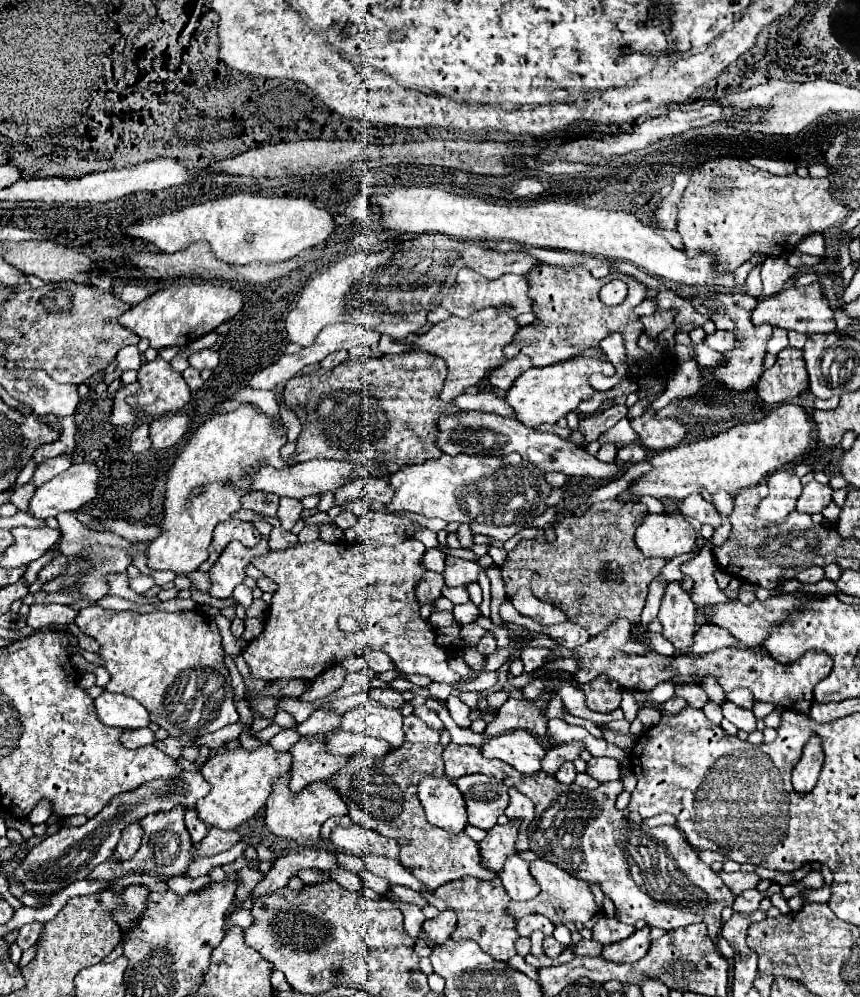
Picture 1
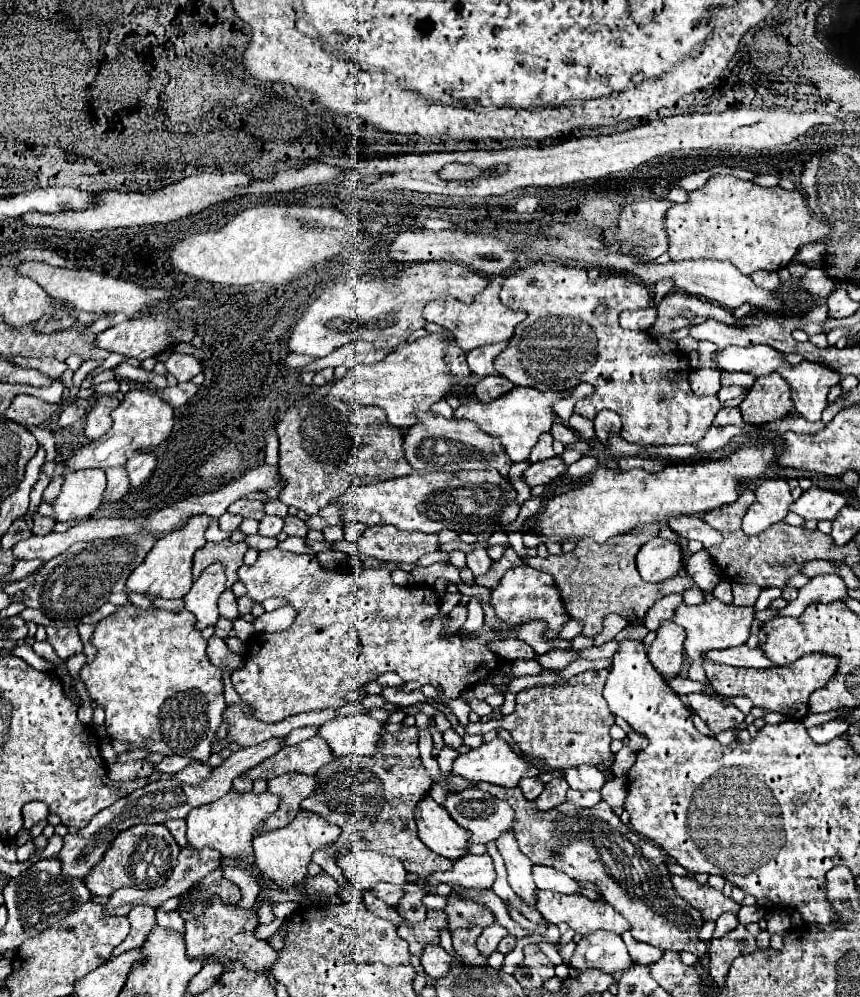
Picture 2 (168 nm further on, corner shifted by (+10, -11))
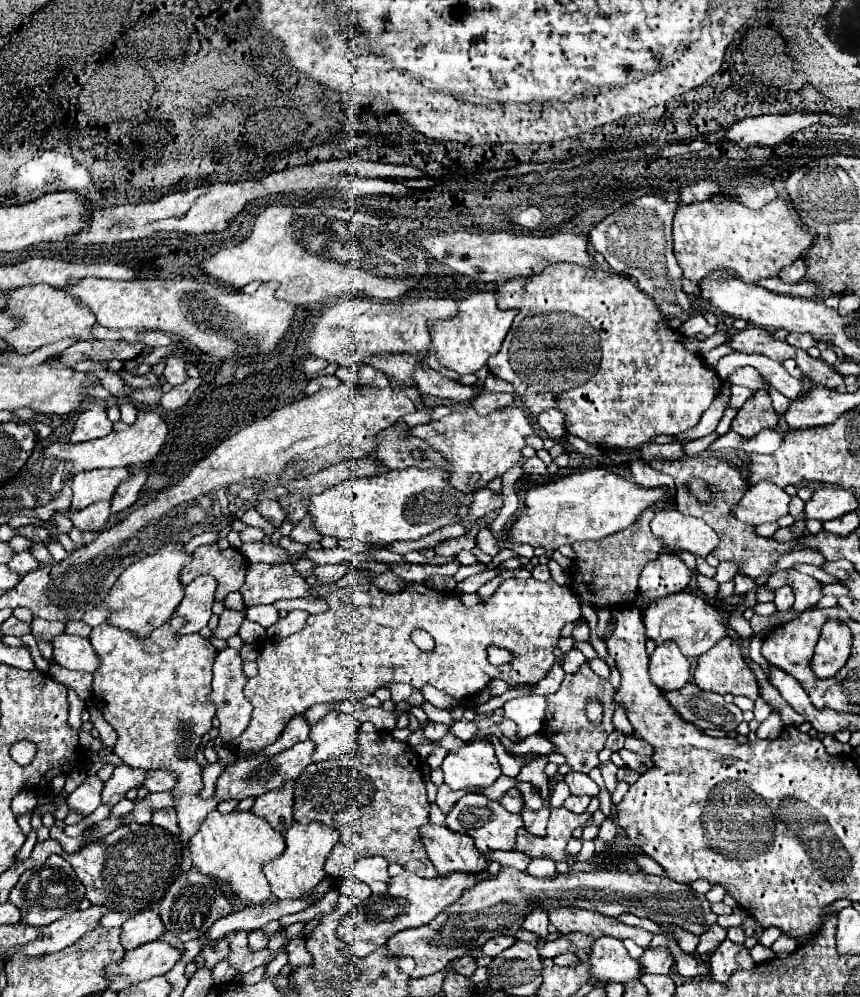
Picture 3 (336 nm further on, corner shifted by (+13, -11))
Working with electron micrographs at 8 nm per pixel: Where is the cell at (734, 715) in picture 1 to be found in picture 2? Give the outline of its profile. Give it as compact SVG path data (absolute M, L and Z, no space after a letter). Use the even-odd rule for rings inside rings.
M688 693L686 695L688 707L714 731L722 733L726 729L738 727L744 721L744 713L738 711L734 705L724 703L718 699L718 695L706 695L706 693Z

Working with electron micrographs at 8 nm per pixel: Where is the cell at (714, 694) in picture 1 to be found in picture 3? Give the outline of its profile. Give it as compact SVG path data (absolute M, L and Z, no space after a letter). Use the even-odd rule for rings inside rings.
M681 591L677 595L669 595L665 599L657 599L649 603L649 607L643 611L643 623L647 629L647 637L651 637L655 643L663 643L667 639L675 641L681 653L689 659L695 659L709 651L713 645L717 645L721 639L727 637L729 625L727 625L729 613L703 603L701 595Z

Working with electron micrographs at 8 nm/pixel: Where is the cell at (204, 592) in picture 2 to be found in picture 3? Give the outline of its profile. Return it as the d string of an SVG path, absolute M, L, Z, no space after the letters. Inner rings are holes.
M199 575L185 587L185 597L181 605L177 607L177 615L187 619L187 625L181 629L181 635L185 633L199 633L209 617L211 617L211 605L215 601L215 589L217 583L211 575Z

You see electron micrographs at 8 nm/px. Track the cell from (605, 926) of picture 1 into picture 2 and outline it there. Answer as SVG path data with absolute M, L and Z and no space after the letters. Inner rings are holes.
M594 931L588 933L578 945L570 959L570 967L578 973L584 969L598 969L602 973L614 975L616 971L624 971L632 965L628 949L620 935L610 931Z

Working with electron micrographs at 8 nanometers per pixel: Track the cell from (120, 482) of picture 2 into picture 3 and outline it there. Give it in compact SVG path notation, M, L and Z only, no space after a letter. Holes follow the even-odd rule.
M97 501L97 503L89 505L87 509L73 513L71 521L81 531L97 531L105 525L105 521L111 515L109 507L111 507L111 501Z

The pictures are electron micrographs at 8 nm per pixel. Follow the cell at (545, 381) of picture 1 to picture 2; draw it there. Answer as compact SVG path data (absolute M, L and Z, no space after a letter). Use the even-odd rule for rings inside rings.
M514 387L514 391L510 391L510 395L502 395L500 399L494 399L492 403L480 403L480 401L470 401L470 403L462 403L456 411L454 411L454 419L464 419L464 421L472 421L476 423L486 435L500 439L502 449L506 451L506 455L512 461L526 461L530 455L532 445L536 445L538 437L542 433L550 433L552 423L556 419L552 405L566 397L568 391L538 391L532 387Z

